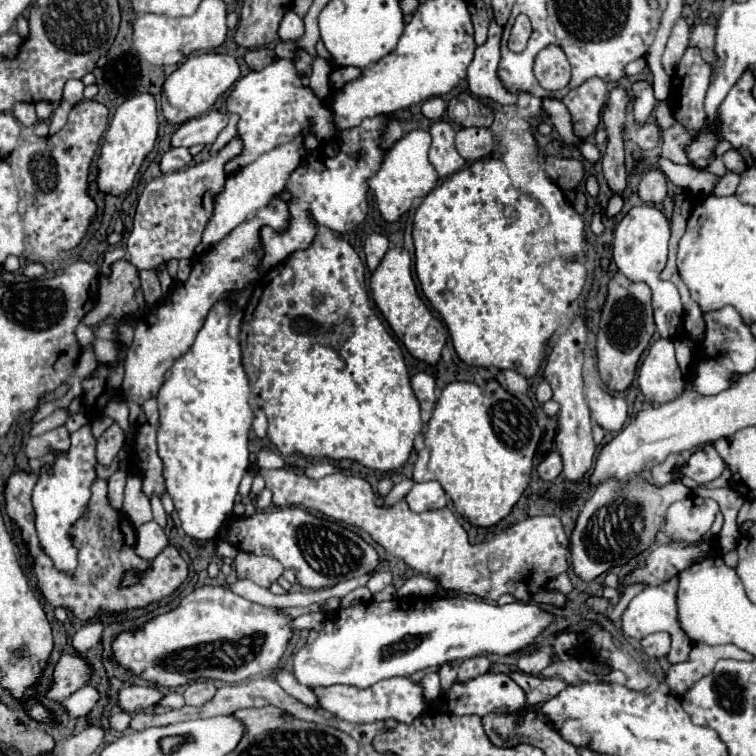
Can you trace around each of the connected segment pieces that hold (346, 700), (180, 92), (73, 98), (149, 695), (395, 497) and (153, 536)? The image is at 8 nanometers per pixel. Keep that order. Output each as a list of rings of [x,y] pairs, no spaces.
[[[394,676],[394,678],[386,678],[376,682],[370,688],[356,688],[356,686],[348,686],[348,684],[332,684],[326,688],[314,688],[312,690],[318,698],[318,704],[332,712],[334,716],[346,720],[346,722],[356,722],[356,724],[368,724],[368,722],[376,722],[376,720],[388,720],[388,718],[396,718],[398,722],[410,724],[414,718],[418,718],[426,704],[424,704],[424,694],[422,694],[422,686],[414,684],[410,678],[402,678],[402,676]]]
[[[200,52],[188,56],[164,82],[161,92],[161,109],[168,122],[182,124],[194,116],[202,116],[210,110],[210,106],[232,88],[234,80],[240,76],[238,62],[228,54],[218,52]]]
[[[68,80],[66,86],[64,86],[64,100],[70,102],[70,104],[78,104],[78,102],[82,102],[82,100],[84,100],[82,90],[84,90],[82,80]]]
[[[126,686],[118,692],[118,708],[128,714],[144,712],[146,708],[154,706],[162,698],[162,692],[150,686]]]
[[[402,480],[402,482],[398,482],[392,490],[390,490],[390,494],[384,498],[384,506],[390,506],[390,504],[396,504],[398,500],[402,500],[408,492],[410,492],[410,488],[414,486],[414,480]]]
[[[152,520],[136,528],[136,546],[134,552],[144,560],[154,560],[166,546],[170,544],[170,538],[166,532]]]

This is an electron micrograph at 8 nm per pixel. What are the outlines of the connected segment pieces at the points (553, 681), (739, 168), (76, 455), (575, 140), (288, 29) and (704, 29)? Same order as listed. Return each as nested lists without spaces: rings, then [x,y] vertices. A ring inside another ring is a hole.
[[[514,672],[512,680],[524,690],[530,708],[540,708],[546,700],[558,696],[566,688],[566,682],[562,678],[540,678],[522,672]]]
[[[732,148],[732,150],[728,150],[728,152],[722,156],[722,160],[724,160],[724,164],[726,164],[726,168],[728,168],[730,172],[742,174],[742,172],[746,170],[746,164],[744,164],[742,156],[740,156],[734,148]]]
[[[90,422],[70,434],[70,448],[66,452],[54,450],[54,462],[44,464],[36,474],[36,486],[32,490],[32,504],[36,512],[36,532],[40,546],[46,556],[52,558],[54,566],[72,576],[78,566],[78,550],[72,544],[70,528],[86,512],[90,500],[90,486],[96,480],[96,438],[92,436]]]
[[[546,98],[546,100],[544,100],[544,112],[546,112],[546,116],[552,120],[554,128],[558,130],[558,134],[562,136],[562,140],[564,140],[568,146],[576,148],[576,146],[582,144],[582,138],[578,138],[578,136],[574,134],[572,116],[570,116],[570,112],[566,110],[566,106],[564,106],[560,100]]]
[[[286,12],[282,22],[280,22],[280,28],[278,28],[278,38],[282,42],[294,42],[298,40],[300,36],[304,34],[304,22],[302,18],[296,14],[296,12]]]
[[[700,22],[700,24],[694,26],[692,32],[690,32],[690,42],[700,48],[702,58],[704,58],[708,64],[712,64],[712,62],[718,60],[718,56],[716,56],[716,52],[714,52],[714,36],[716,36],[716,26],[712,26],[712,24],[708,24],[708,22]]]

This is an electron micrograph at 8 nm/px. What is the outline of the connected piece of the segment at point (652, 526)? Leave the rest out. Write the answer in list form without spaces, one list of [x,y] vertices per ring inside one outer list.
[[[630,476],[626,484],[618,484],[616,480],[600,484],[594,494],[584,500],[572,530],[568,562],[572,564],[574,574],[590,582],[612,566],[626,564],[632,556],[646,550],[654,542],[656,532],[662,530],[666,508],[672,502],[684,500],[688,494],[690,490],[680,482],[670,482],[668,486],[658,488],[640,476]]]

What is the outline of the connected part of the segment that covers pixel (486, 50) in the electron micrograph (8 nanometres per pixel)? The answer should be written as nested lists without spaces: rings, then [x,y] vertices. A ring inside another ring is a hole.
[[[492,20],[488,40],[476,48],[474,58],[468,66],[468,86],[474,96],[490,98],[498,104],[516,104],[516,96],[504,90],[496,74],[500,62],[500,36],[502,28]]]

